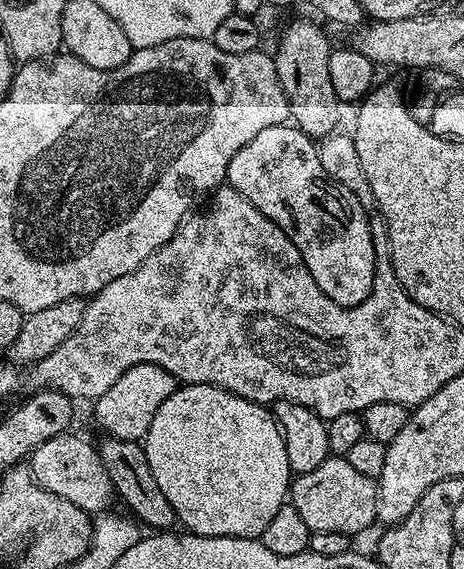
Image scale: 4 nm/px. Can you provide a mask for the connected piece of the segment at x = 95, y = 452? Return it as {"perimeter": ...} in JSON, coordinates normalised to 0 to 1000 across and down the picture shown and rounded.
{"perimeter":[[[134,759],[82,784],[60,807],[65,830],[82,854],[103,865],[155,880],[159,891],[188,902],[220,902],[250,884],[250,865],[233,838],[233,824],[220,814],[213,787],[157,761]]]}

